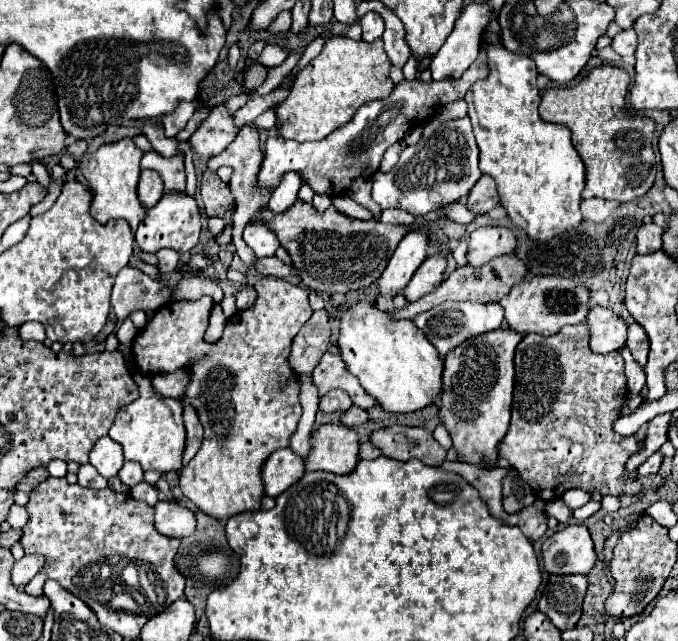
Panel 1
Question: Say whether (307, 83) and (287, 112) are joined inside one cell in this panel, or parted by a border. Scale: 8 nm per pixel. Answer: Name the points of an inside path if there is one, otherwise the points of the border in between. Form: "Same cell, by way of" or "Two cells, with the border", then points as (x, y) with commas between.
Same cell, by way of (296, 96)

